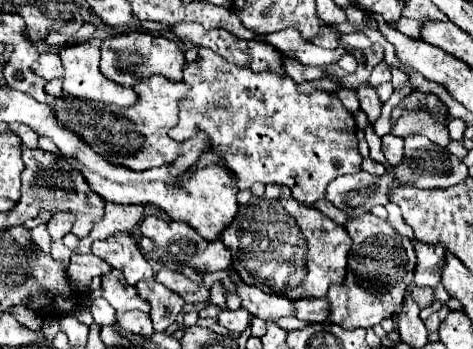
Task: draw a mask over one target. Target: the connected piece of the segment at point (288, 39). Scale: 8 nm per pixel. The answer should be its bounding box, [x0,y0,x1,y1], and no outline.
[264,28,340,66]

